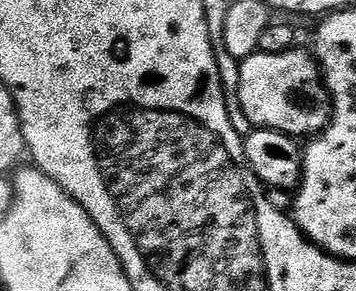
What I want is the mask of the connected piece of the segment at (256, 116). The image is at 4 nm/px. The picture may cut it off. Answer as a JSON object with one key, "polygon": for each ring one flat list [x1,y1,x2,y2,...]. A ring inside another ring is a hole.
{"polygon":[[311,50,255,53,240,64,238,97,253,128,280,131,293,137,315,137,332,122,332,97,324,85,320,64]]}

